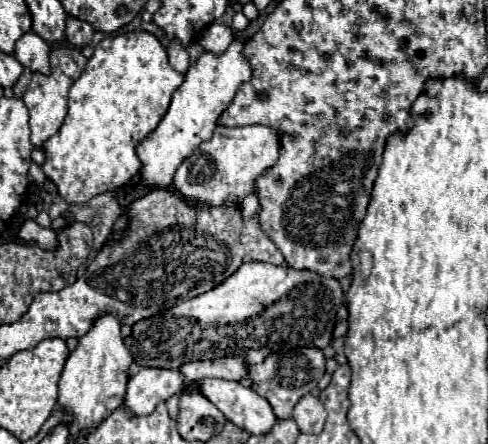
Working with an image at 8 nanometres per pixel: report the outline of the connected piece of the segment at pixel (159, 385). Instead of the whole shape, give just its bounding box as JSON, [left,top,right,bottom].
[124,368,184,416]

